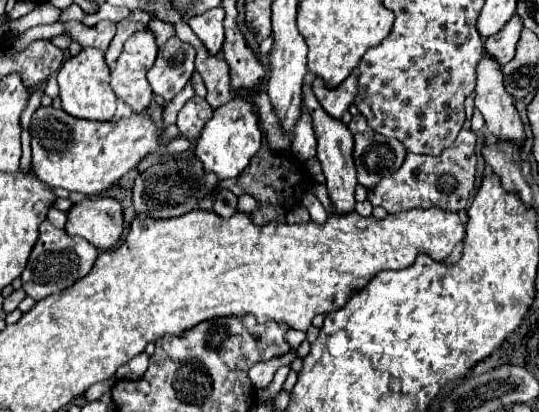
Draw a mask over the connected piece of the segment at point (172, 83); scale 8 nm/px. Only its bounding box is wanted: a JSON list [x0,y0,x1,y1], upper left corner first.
[147,36,195,102]

